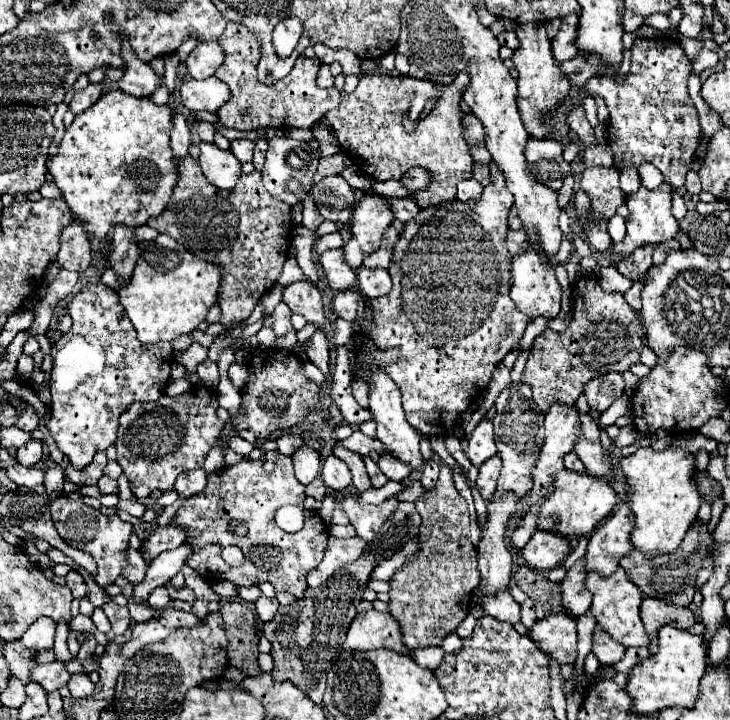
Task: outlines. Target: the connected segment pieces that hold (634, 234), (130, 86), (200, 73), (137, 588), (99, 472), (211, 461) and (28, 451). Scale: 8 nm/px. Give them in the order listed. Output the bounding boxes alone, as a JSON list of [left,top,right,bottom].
[[612,183,678,261],[118,43,162,97],[186,43,222,79],[132,543,190,603],[66,451,108,485],[202,445,226,473],[16,439,42,467]]

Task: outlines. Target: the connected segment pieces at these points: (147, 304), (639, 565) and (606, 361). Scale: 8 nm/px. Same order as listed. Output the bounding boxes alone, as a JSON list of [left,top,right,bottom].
[[118,235,220,343],[620,523,714,605],[522,277,642,413]]

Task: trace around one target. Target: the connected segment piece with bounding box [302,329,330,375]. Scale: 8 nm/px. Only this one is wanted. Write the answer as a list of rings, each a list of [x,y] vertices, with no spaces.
[[[318,329],[306,343],[302,343],[302,347],[304,347],[308,359],[310,359],[324,375],[328,375],[328,373],[330,373],[330,365],[328,365],[330,355],[328,355],[328,343],[326,343],[324,333]]]

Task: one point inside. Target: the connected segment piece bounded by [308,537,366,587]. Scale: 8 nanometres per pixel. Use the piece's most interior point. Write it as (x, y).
(339, 552)

